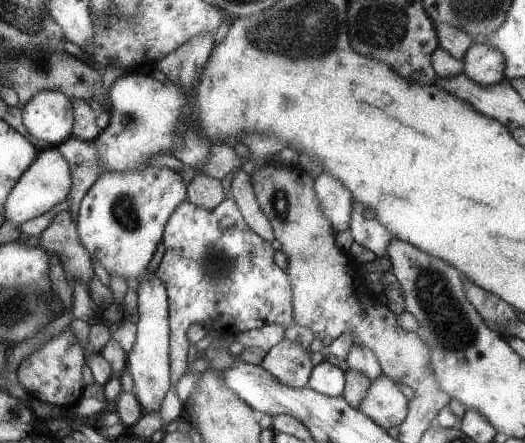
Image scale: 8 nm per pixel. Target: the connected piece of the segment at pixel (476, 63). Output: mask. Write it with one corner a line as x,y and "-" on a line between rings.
474,43
466,51
464,74
482,86
495,85
505,78
505,55
488,43

